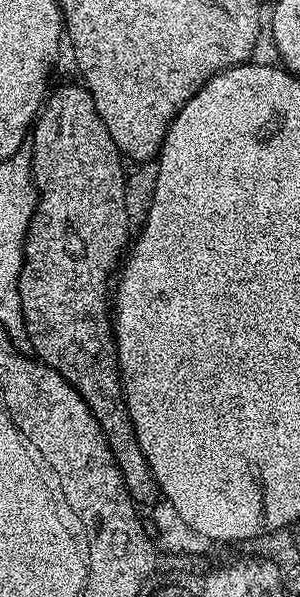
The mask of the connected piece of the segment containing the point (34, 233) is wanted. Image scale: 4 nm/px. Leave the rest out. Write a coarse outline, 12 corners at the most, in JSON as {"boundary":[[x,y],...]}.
{"boundary":[[85,86],[32,128],[18,292],[135,504],[160,492],[126,408],[112,280],[124,156]]}

